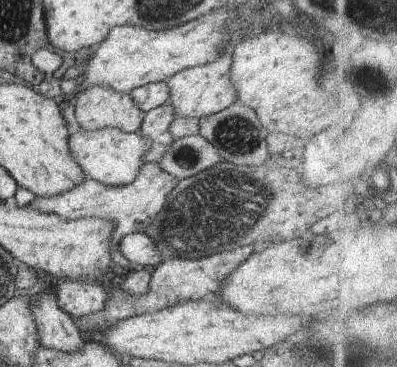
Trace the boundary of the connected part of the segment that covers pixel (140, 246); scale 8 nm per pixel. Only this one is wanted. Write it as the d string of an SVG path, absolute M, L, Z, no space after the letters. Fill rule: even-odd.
M145 232L126 235L120 241L119 249L130 261L131 269L142 267L154 270L164 261L153 239L150 239Z

